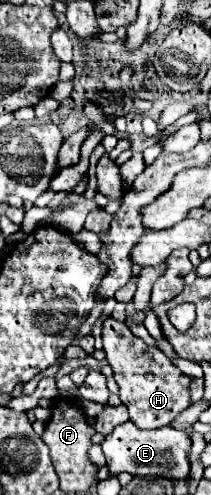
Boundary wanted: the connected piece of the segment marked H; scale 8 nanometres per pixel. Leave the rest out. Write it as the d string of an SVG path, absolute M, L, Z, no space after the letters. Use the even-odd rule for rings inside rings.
M107 318L103 324L103 350L107 354L107 362L113 368L115 382L119 386L121 404L129 410L129 420L141 428L161 428L167 426L183 408L191 404L189 384L191 378L173 366L173 362L155 346L145 344L137 336L131 334L125 322L117 322Z

